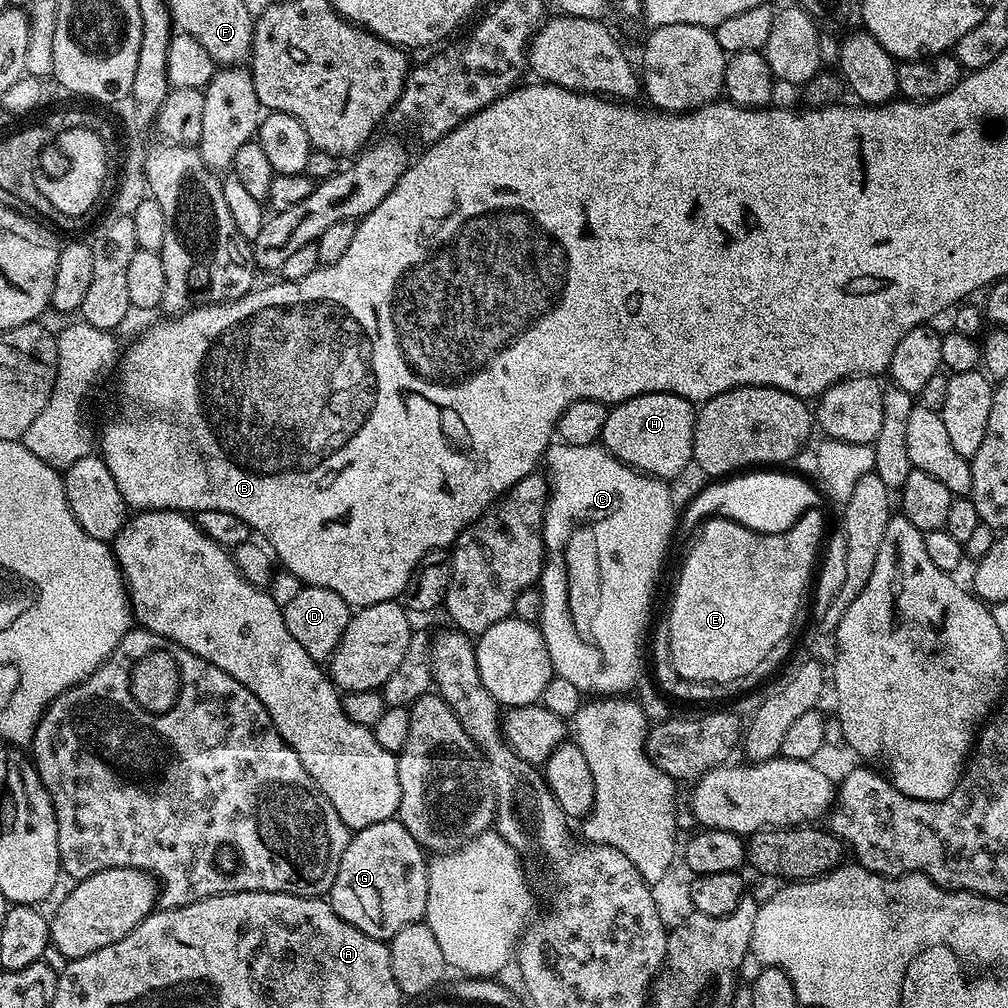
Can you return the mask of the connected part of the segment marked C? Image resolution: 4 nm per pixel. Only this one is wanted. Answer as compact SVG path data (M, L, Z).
M563 442L549 444L546 453L546 464L552 467L550 471L550 491L548 505L544 515L544 550L546 559L544 572L540 575L538 587L542 594L542 614L538 621L540 633L544 635L546 650L550 654L550 662L555 675L566 678L566 682L574 682L576 691L581 694L591 694L596 698L616 698L621 694L633 691L642 673L640 667L640 643L644 640L644 627L648 624L648 611L652 608L652 591L656 588L656 579L660 576L660 567L664 564L664 555L668 552L668 543L677 531L678 508L672 505L672 492L667 483L647 476L628 464L622 463L614 454L610 454L599 443L590 446L570 446Z

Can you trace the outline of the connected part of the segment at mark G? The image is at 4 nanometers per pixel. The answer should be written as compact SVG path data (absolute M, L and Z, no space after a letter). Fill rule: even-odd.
M399 819L359 829L349 839L330 893L332 908L350 926L370 938L391 941L398 930L424 920L428 897L428 860Z

